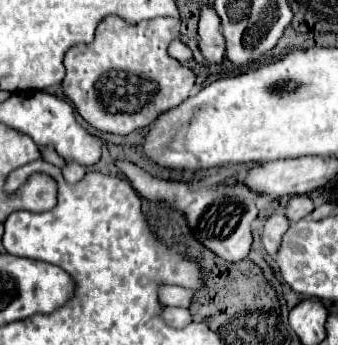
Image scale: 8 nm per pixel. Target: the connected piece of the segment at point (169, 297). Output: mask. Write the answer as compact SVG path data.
M175 285L161 287L159 297L161 297L163 305L173 305L173 307L189 307L193 303L193 291L175 287Z

